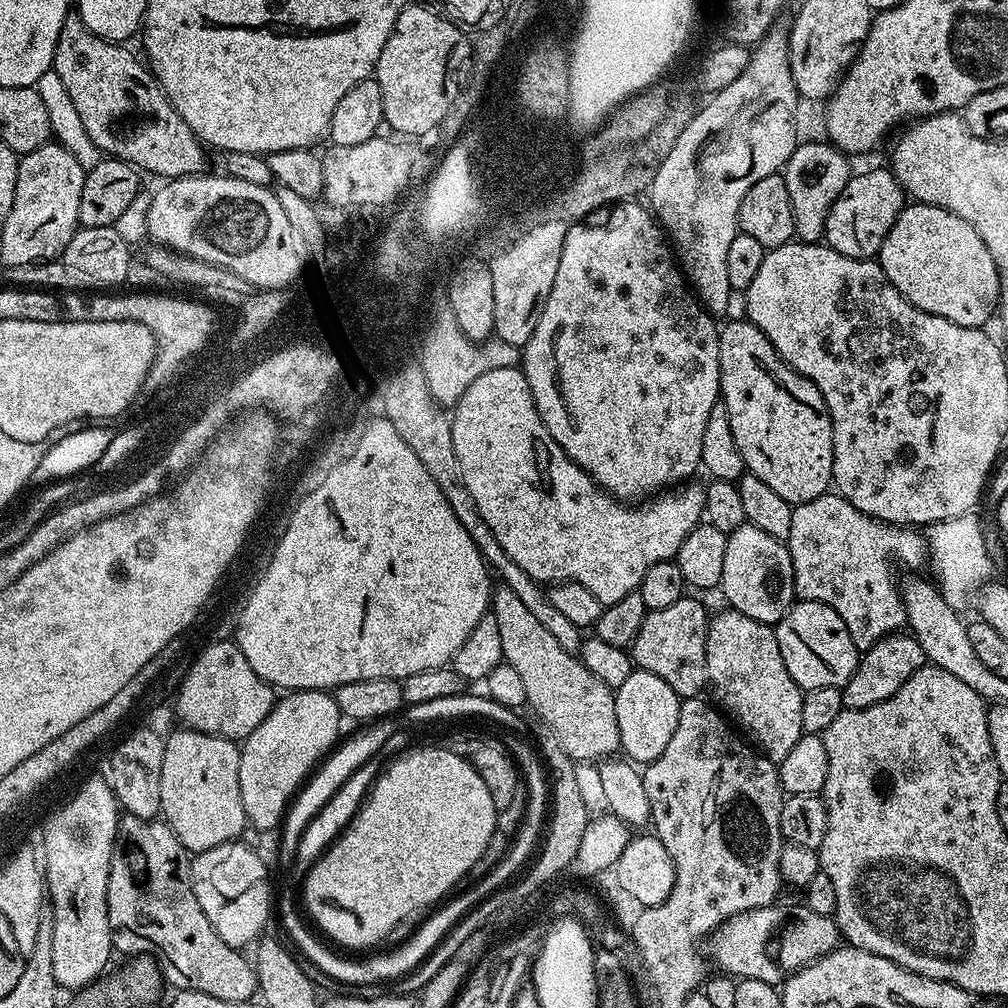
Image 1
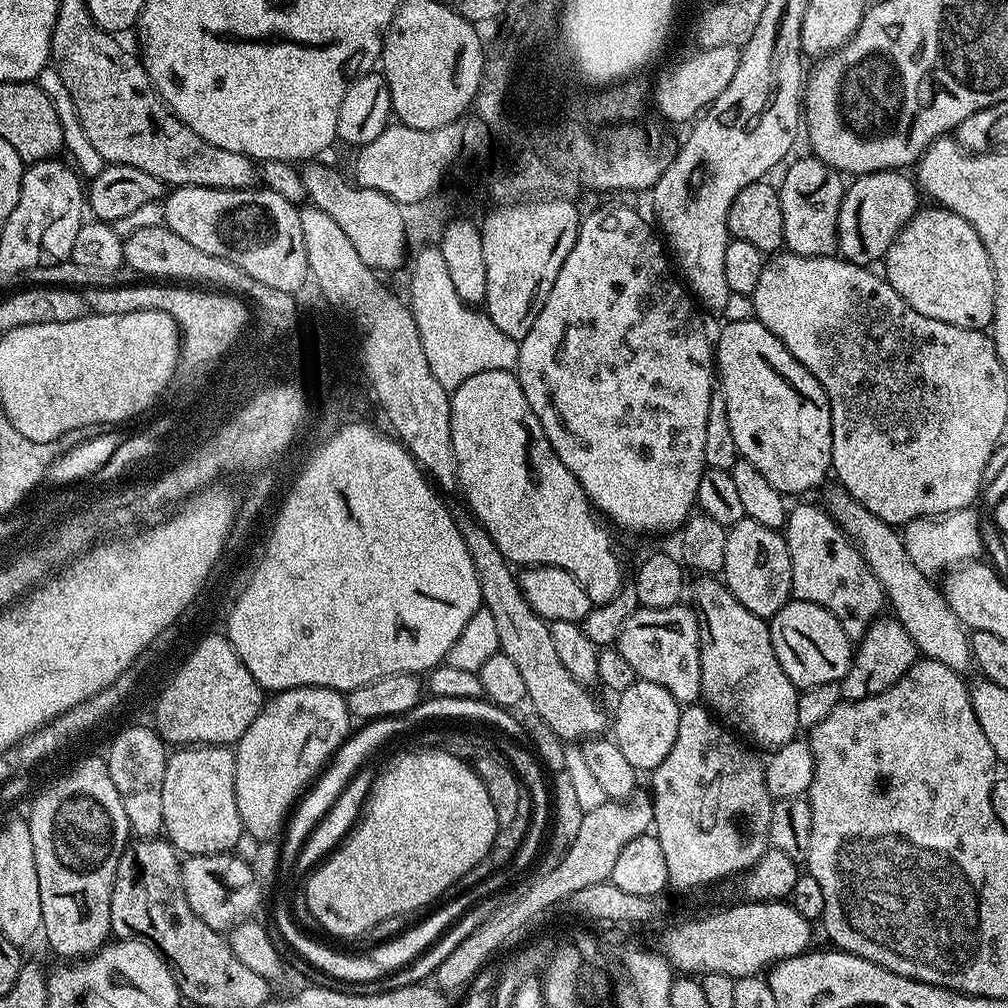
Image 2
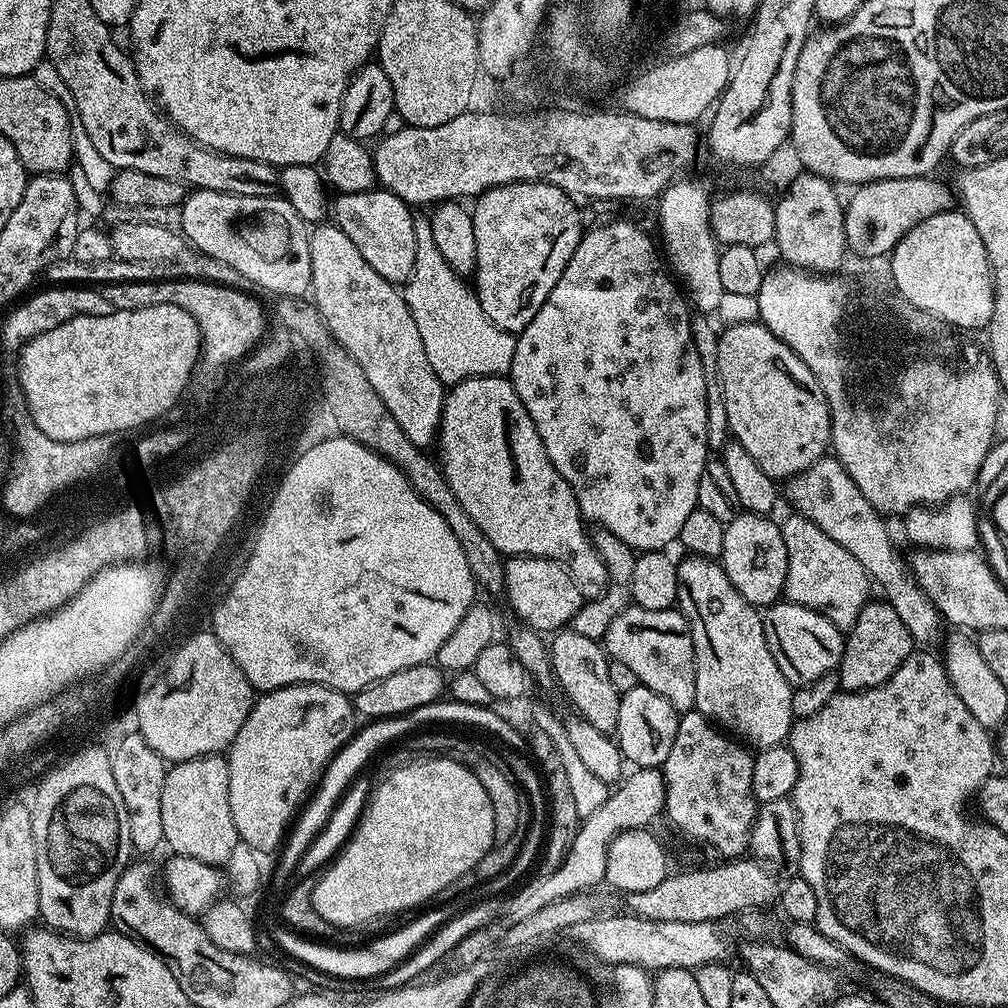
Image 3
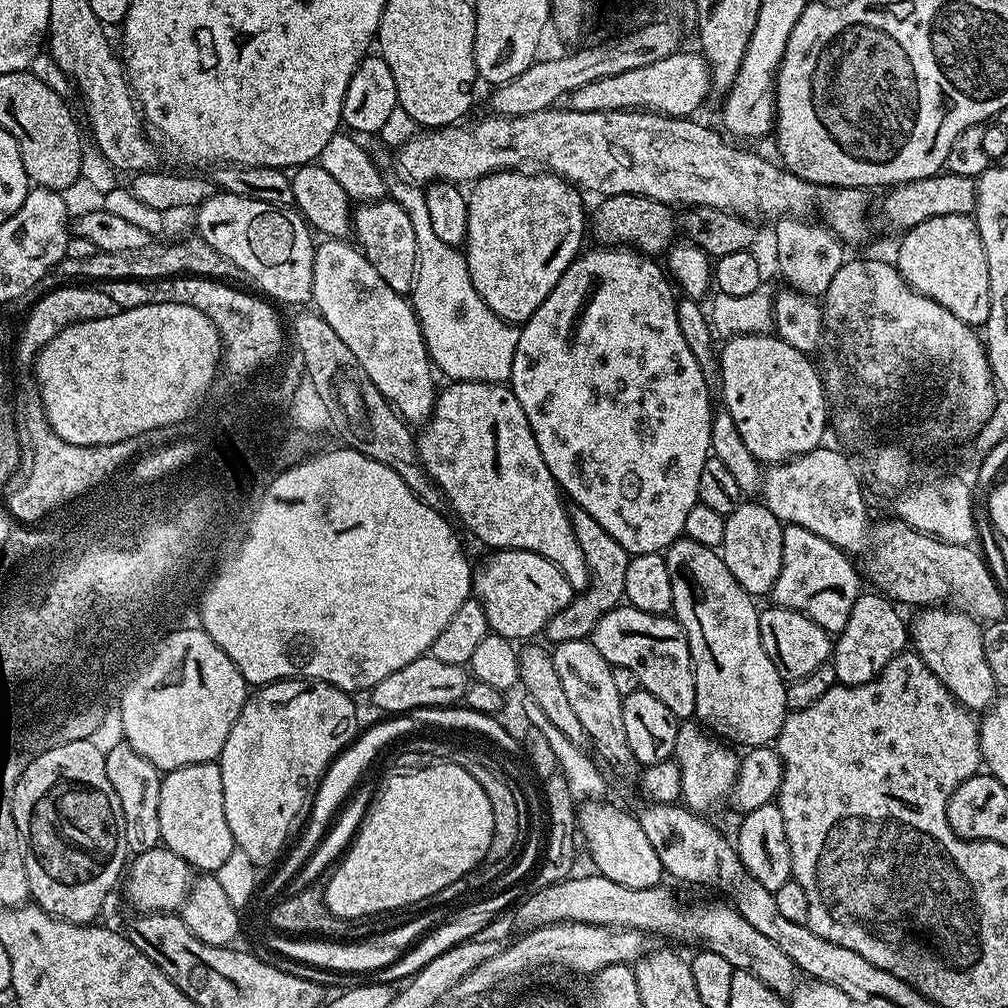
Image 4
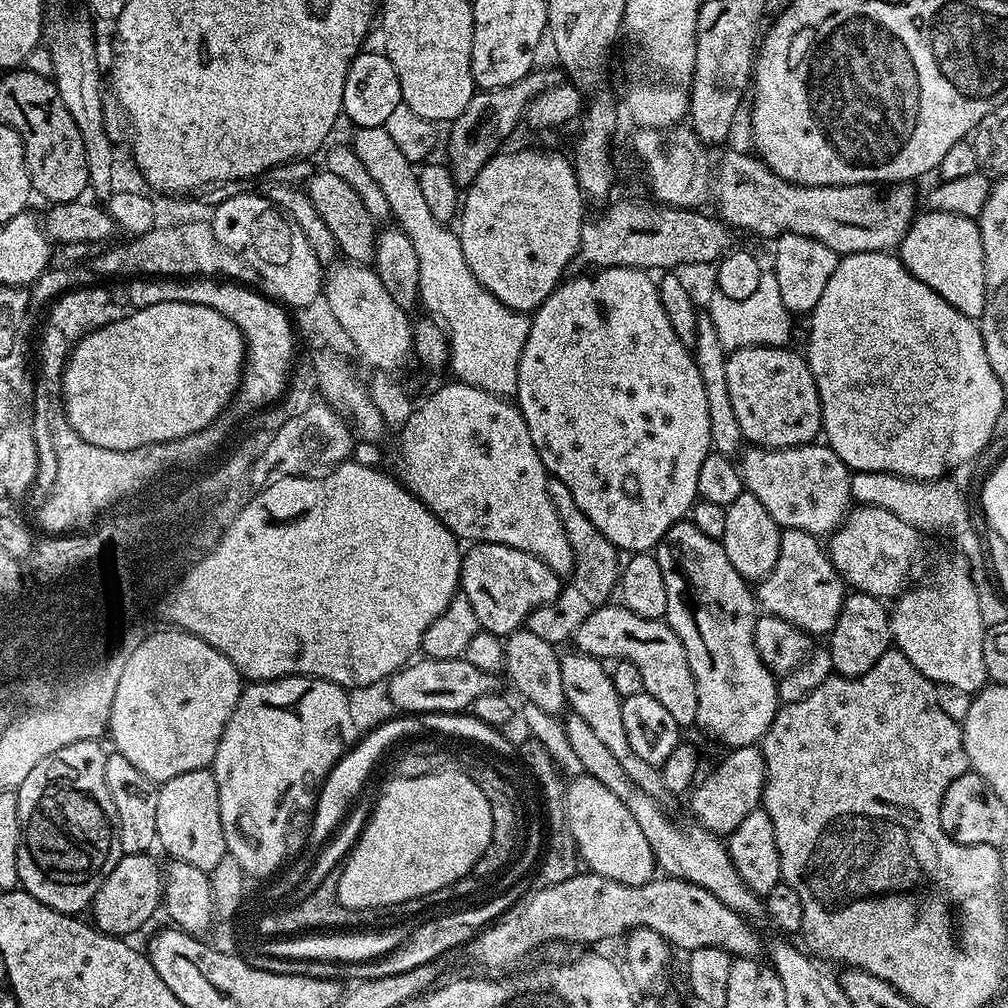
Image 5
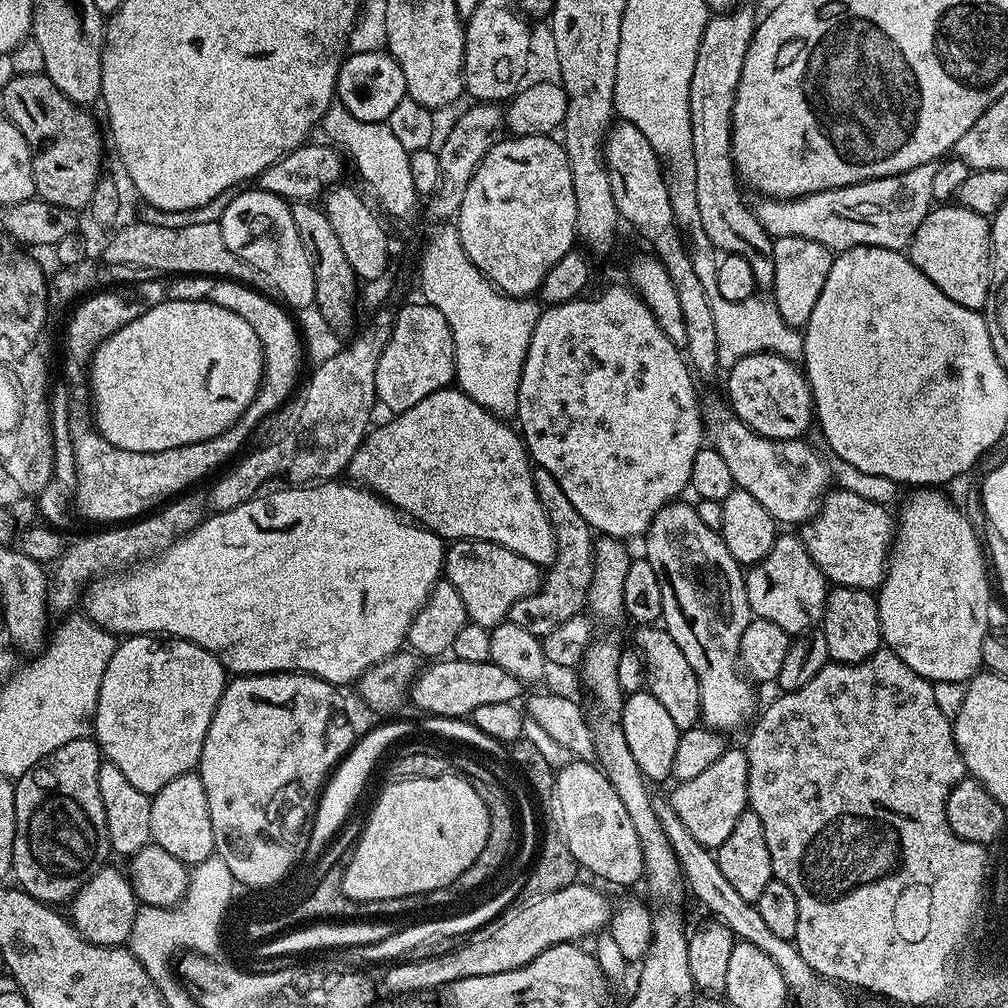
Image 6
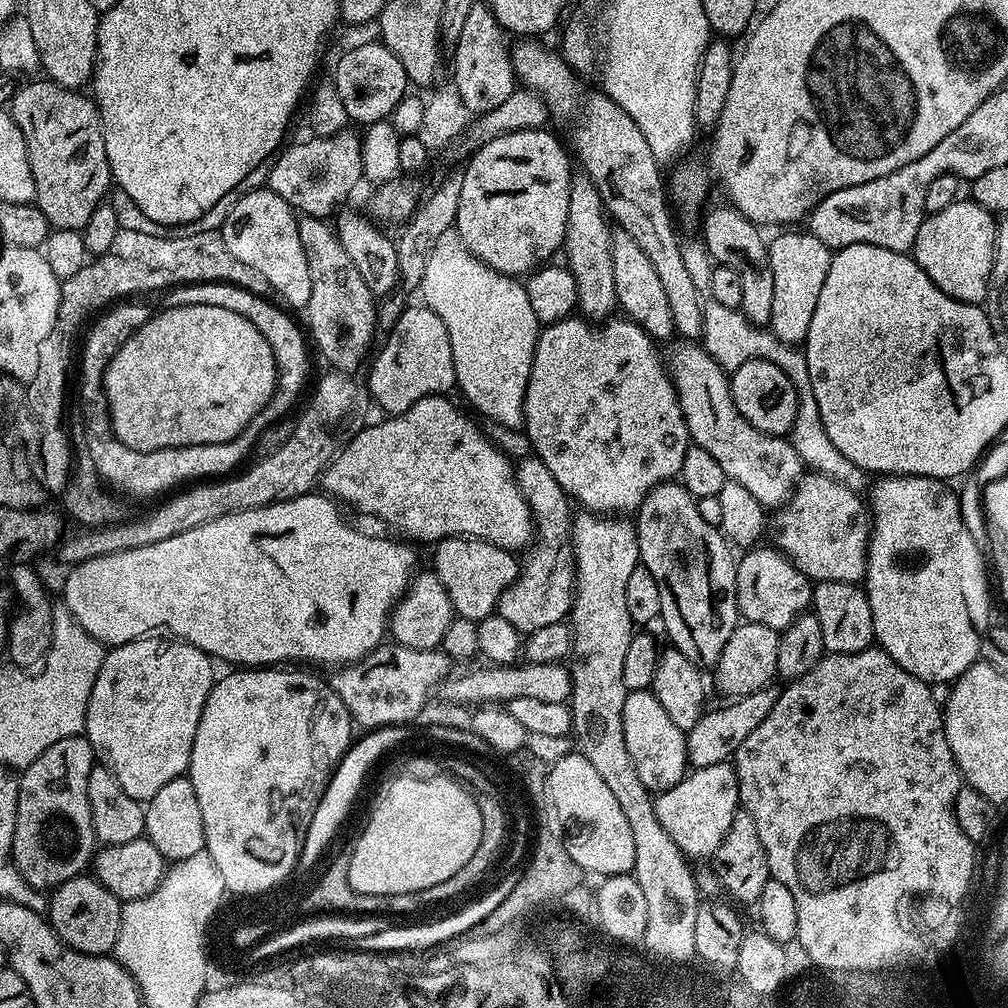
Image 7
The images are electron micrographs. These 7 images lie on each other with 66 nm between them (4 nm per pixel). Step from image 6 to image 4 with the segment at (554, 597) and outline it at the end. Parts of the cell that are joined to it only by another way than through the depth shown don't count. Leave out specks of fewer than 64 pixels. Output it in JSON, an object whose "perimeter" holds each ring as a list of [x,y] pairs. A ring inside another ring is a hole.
{"perimeter":[[[569,503],[568,516],[572,520],[572,529],[578,538],[578,546],[582,546],[582,554],[588,559],[590,579],[588,587],[583,592],[573,595],[566,610],[554,614],[554,618],[550,618],[550,622],[544,627],[543,635],[548,636],[547,643],[552,646],[591,637],[594,626],[598,626],[604,615],[617,608],[624,600],[626,566],[630,559],[630,553],[622,546],[618,546],[618,542],[614,542],[614,538],[610,538],[610,534],[606,534],[606,530],[602,530],[602,526],[598,526],[598,522],[590,518],[590,514],[586,514],[586,510]]]}

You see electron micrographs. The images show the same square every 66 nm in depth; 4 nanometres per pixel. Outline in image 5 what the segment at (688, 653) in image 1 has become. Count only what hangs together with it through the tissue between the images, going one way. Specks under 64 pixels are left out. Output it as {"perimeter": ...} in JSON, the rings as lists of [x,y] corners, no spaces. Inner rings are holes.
{"perimeter":[[[612,607],[594,610],[594,614],[590,614],[582,626],[578,626],[574,637],[575,651],[595,656],[604,662],[634,662],[634,666],[638,666],[642,673],[644,691],[666,706],[670,718],[674,718],[680,729],[691,729],[698,714],[698,690],[690,662],[686,658],[686,646],[682,646],[678,634],[674,634],[674,630],[664,620],[638,618],[638,614],[626,607]]]}

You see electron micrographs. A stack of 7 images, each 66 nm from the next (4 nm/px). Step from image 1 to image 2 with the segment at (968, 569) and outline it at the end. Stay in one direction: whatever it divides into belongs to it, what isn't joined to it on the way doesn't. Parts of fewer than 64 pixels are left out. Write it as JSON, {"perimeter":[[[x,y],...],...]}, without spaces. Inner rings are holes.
{"perimeter":[[[969,506],[962,510],[948,512],[944,516],[923,516],[914,518],[909,524],[903,525],[902,535],[906,554],[922,570],[922,574],[933,578],[963,566],[981,555],[980,517],[975,507]]]}

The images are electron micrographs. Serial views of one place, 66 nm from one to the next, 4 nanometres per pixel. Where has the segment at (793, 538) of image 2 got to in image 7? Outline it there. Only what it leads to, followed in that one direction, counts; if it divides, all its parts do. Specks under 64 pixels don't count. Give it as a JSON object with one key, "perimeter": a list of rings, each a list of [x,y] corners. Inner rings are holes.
{"perimeter":[[[756,546],[739,557],[736,566],[736,597],[740,615],[749,624],[765,624],[781,633],[812,607],[813,581],[775,546]]]}

